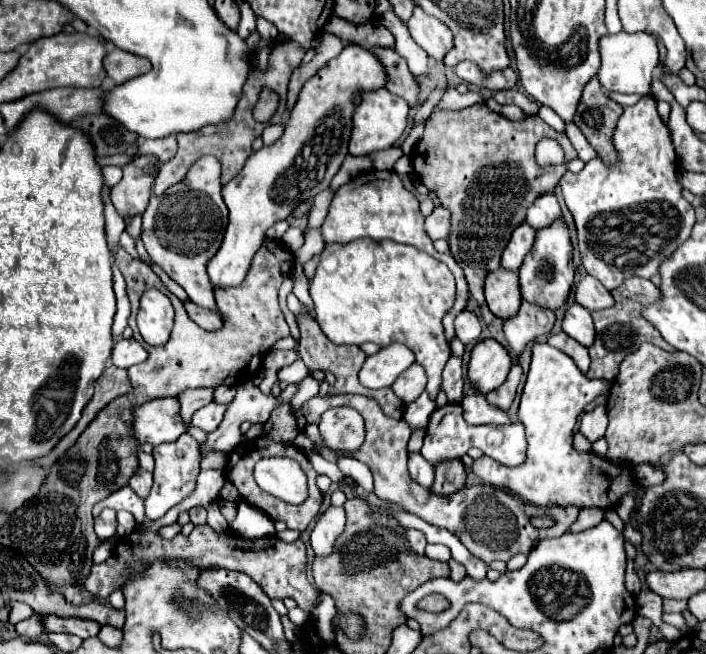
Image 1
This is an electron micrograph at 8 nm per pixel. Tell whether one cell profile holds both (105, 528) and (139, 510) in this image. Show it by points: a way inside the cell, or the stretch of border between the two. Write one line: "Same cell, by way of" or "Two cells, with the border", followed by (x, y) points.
Two cells, with the border (94, 519), (97, 518), (97, 516), (99, 516), (99, 514), (101, 514), (101, 512), (104, 509), (111, 509), (114, 510), (116, 513)

